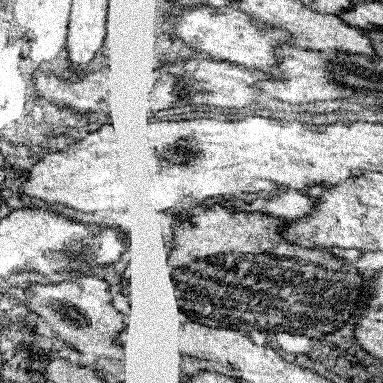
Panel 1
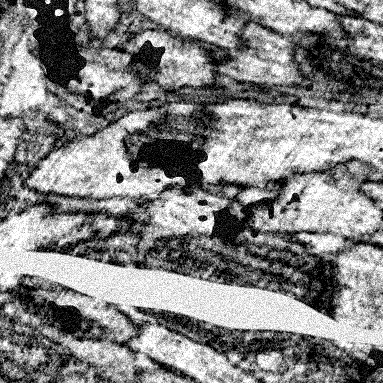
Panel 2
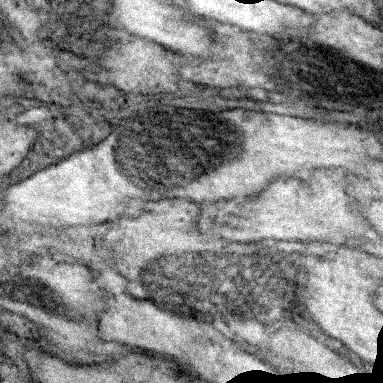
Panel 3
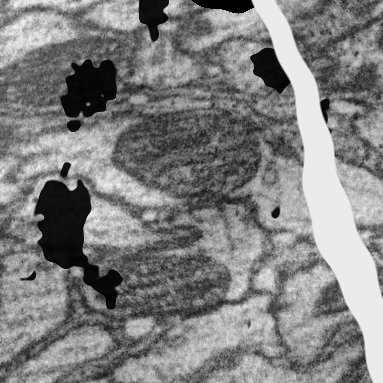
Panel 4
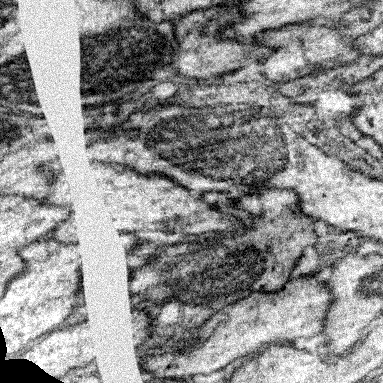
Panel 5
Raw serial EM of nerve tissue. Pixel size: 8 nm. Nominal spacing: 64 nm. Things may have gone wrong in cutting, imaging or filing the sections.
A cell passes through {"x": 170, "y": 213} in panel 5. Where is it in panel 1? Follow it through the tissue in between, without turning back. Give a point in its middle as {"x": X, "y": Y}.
{"x": 365, "y": 218}

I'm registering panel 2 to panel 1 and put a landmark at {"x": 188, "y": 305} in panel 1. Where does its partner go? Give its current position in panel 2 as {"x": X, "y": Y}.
{"x": 167, "y": 317}

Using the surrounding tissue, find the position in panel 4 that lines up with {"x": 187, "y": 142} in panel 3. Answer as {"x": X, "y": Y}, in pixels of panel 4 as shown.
{"x": 178, "y": 148}

